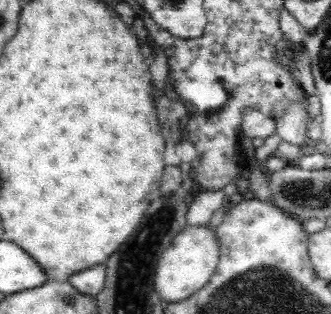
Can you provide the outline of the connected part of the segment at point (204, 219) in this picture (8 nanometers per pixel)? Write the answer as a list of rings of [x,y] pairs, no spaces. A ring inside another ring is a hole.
[[[197,190],[187,211],[187,225],[194,227],[208,226],[216,209],[225,203],[224,191]]]

